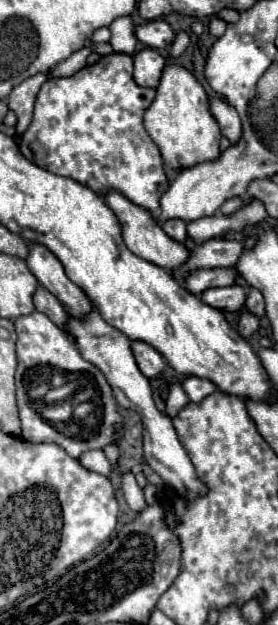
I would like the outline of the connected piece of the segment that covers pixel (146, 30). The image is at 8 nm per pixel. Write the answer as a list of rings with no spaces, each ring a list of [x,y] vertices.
[[[149,21],[147,25],[135,27],[135,37],[153,49],[163,49],[173,41],[173,31],[165,21]]]

